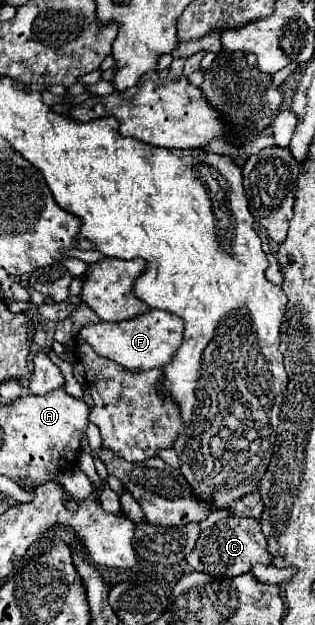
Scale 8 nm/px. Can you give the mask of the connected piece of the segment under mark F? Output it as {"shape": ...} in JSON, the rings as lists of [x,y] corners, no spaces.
{"shape":[[[153,309],[125,323],[99,321],[95,325],[85,325],[81,329],[81,335],[85,341],[89,341],[89,345],[93,345],[93,349],[99,355],[109,357],[111,361],[123,365],[129,371],[139,371],[139,369],[163,369],[167,363],[171,363],[177,349],[183,345],[183,331],[185,321],[181,317]]]}

